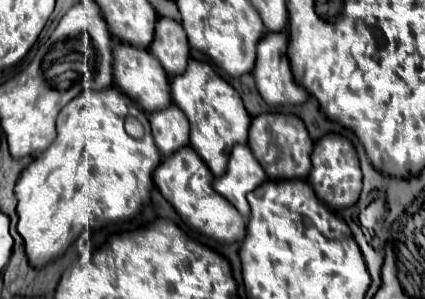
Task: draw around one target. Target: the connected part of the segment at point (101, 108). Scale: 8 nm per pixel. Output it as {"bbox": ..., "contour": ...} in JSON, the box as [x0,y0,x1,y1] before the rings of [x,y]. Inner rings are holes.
{"bbox":[16,87,162,269],"contour":[[[108,87],[102,91],[82,91],[78,97],[74,97],[58,115],[56,141],[46,151],[34,157],[34,161],[24,169],[20,181],[16,183],[16,229],[24,239],[30,265],[36,269],[46,267],[48,263],[62,257],[68,247],[75,247],[77,253],[81,253],[91,241],[93,233],[106,224],[138,217],[142,207],[150,201],[150,191],[154,187],[152,173],[160,161],[162,155],[152,139],[146,113],[134,101],[128,101],[128,97],[120,93],[120,89]],[[130,107],[132,117],[136,117],[144,127],[144,137],[140,141],[128,137],[124,131],[124,119],[128,117]]]}

